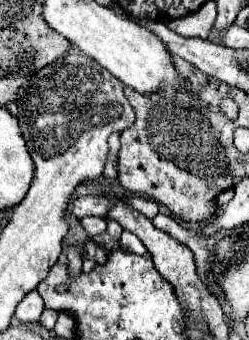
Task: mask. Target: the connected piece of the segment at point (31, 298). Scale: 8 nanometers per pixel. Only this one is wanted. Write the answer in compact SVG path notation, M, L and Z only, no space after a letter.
M32 291L28 293L16 307L16 319L24 321L24 323L32 323L32 321L38 321L40 315L44 311L44 303L42 303L42 297L38 295L38 291Z

